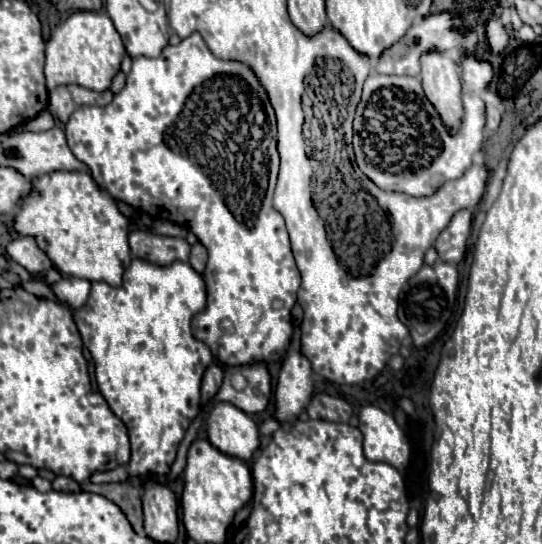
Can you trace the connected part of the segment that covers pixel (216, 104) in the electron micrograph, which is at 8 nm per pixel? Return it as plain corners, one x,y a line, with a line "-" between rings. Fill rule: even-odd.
193,32
191,36
183,38
177,46
167,44
163,48
163,52
155,58
147,58
147,56
133,58
133,66
131,66
131,72
127,74
127,82
123,86
123,90
119,94
115,94
113,102
107,106
79,106
65,122
65,136
67,136
67,146
71,148
75,158
81,160
91,170
91,176
95,180
99,180
99,184
103,184
103,188
107,188
107,192
111,192
111,196
115,200
121,200
139,212
147,212
155,220
159,218
159,220
177,222
179,226
191,230
197,236
197,240
207,248
209,260
207,260
205,274
203,274
205,286
207,286
207,306
203,312
195,314
191,320
193,336
197,340
203,340
211,348
211,354
229,366
231,364
247,364
247,360
277,360
283,354
285,346
289,346
289,340
293,334
291,308
297,300
301,276
299,276
299,270
297,270
297,264
295,264
295,258
291,252
291,242
289,242
285,222
271,206
277,172
279,172
277,118
275,118
271,100
269,100
265,88
261,86
259,78
255,76
255,72
243,62
221,60
221,58
213,56
213,52
207,48
203,38
197,32

